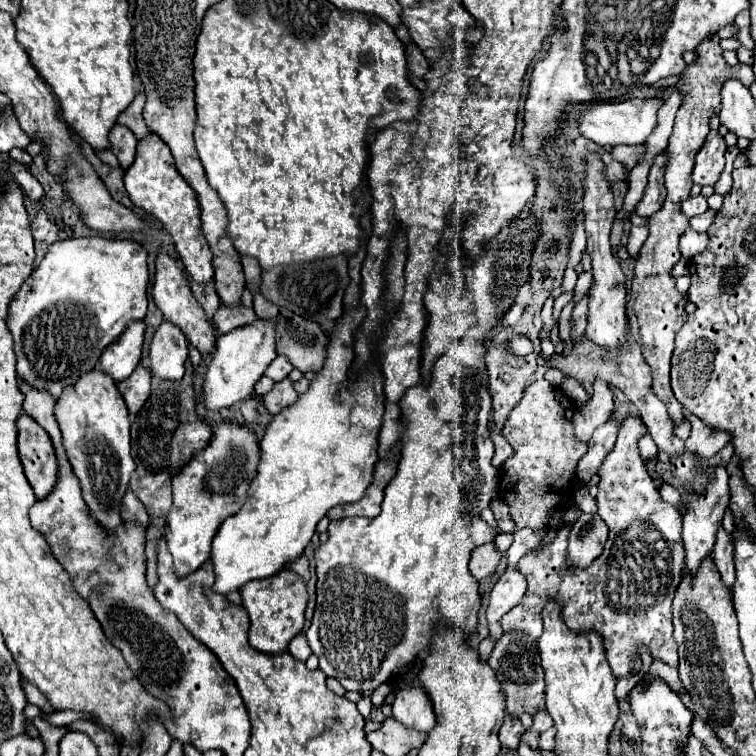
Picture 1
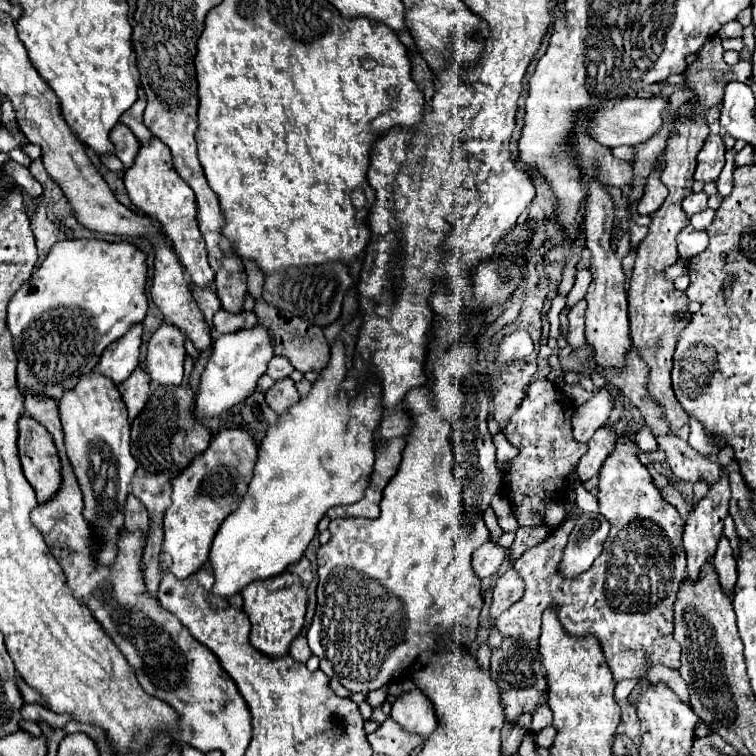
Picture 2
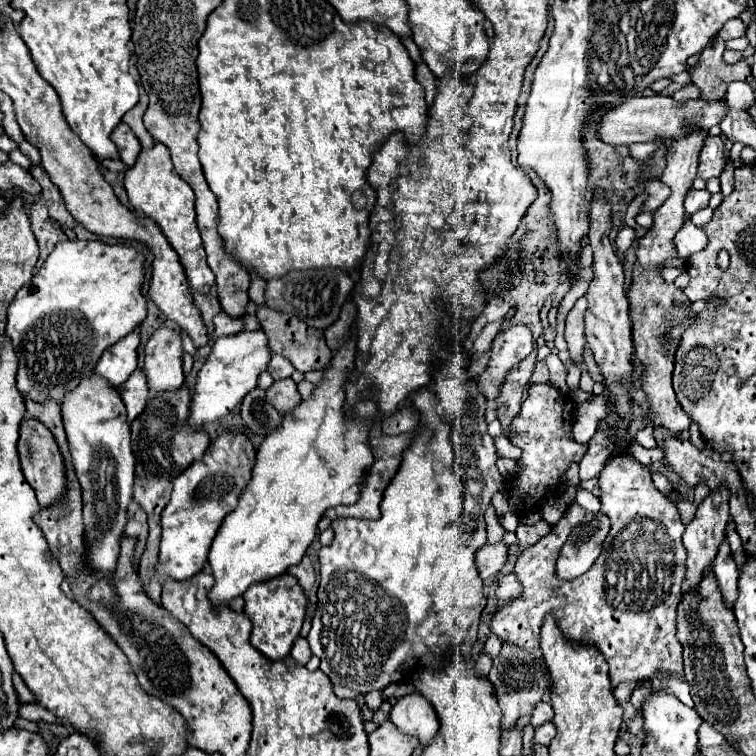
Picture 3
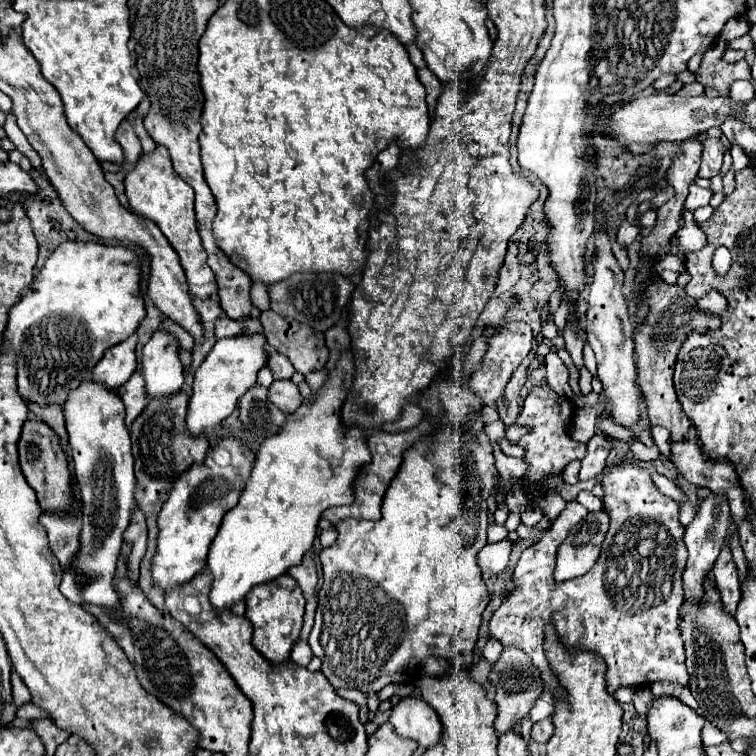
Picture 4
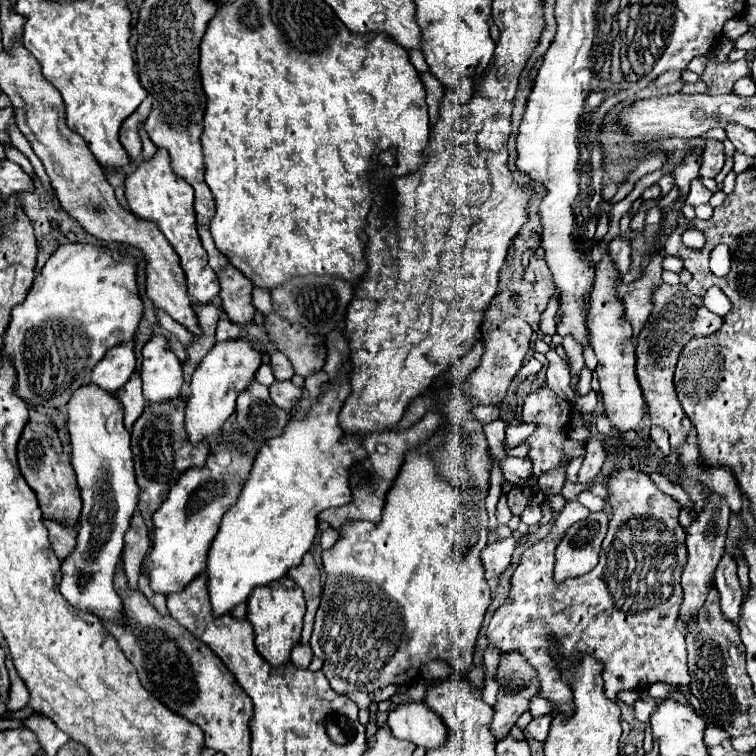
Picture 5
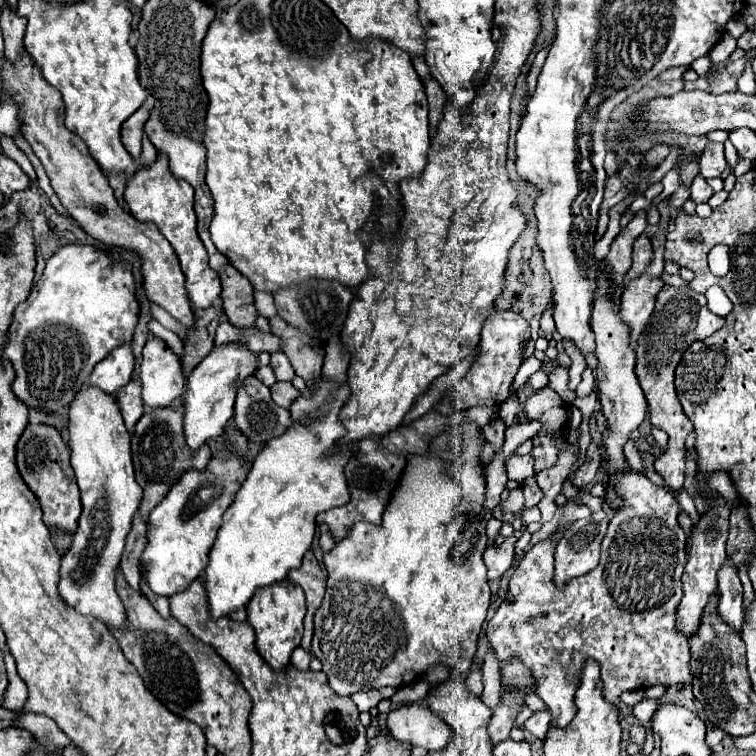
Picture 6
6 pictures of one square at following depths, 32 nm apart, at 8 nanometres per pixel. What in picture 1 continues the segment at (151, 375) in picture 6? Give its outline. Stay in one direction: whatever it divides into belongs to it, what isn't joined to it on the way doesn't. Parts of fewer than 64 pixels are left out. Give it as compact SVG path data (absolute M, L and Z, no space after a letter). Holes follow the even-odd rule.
M162 322L150 344L150 370L162 380L182 380L188 358L188 338L172 324Z

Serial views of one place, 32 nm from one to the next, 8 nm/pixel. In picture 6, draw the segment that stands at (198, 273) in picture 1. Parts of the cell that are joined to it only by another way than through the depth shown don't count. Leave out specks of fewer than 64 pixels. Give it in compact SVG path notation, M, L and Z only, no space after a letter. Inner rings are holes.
M158 152L156 160L150 166L142 166L126 184L124 198L130 206L130 212L140 222L154 222L158 230L172 244L174 252L180 258L182 272L186 276L186 290L194 308L208 308L220 294L220 278L208 266L208 254L202 240L196 234L196 214L194 214L194 188L176 178L168 168L168 158L164 152Z

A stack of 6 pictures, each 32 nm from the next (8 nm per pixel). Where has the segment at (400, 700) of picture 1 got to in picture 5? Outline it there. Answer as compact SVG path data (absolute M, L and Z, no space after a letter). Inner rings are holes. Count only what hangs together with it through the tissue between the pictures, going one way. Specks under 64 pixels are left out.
M404 702L388 716L392 734L422 748L438 748L446 742L446 726L424 702Z

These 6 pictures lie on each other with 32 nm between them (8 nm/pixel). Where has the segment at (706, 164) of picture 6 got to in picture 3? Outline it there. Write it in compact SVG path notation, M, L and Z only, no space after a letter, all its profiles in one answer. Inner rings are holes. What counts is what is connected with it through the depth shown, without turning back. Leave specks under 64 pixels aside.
M708 136L706 144L700 152L700 164L698 164L698 174L696 178L710 180L720 176L724 170L726 160L724 160L724 142L720 136Z

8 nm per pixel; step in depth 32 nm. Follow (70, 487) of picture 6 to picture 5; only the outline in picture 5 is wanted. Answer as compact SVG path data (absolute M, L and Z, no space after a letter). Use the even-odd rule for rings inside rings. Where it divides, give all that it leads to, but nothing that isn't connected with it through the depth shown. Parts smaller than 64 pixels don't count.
M28 422L18 442L18 464L28 486L36 492L44 516L52 520L62 520L66 524L74 524L74 520L78 520L80 516L82 502L76 484L76 474L70 466L70 456L64 452L56 428L52 428L50 424Z

